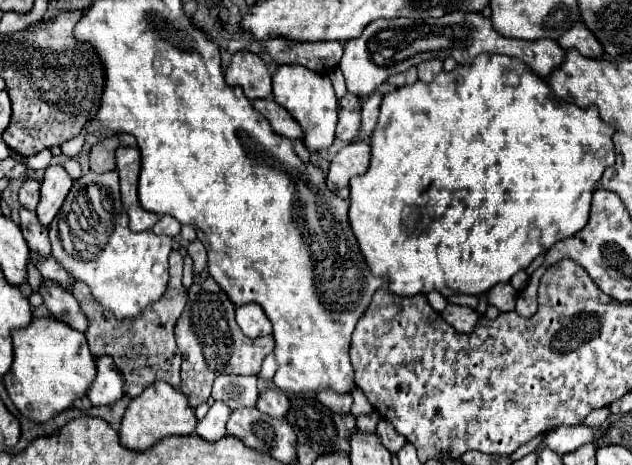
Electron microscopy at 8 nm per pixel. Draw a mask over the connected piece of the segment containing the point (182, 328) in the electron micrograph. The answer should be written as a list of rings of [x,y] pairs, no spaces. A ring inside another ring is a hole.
[[[206,277],[202,283],[194,283],[188,289],[188,305],[176,323],[176,341],[182,353],[182,387],[190,407],[208,401],[212,381],[220,373],[258,375],[266,355],[274,351],[274,337],[264,335],[258,339],[246,337],[234,321],[236,307],[226,299],[222,289]]]

